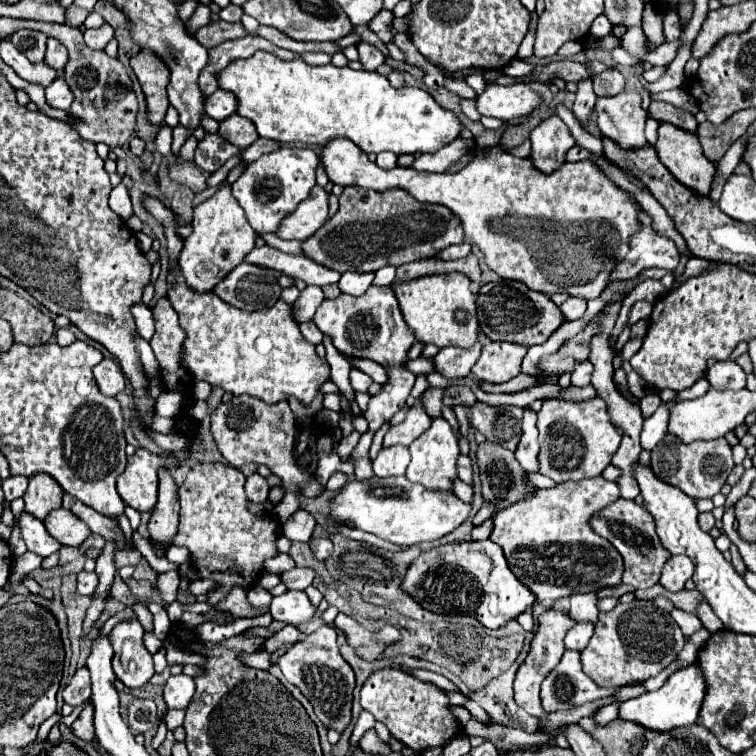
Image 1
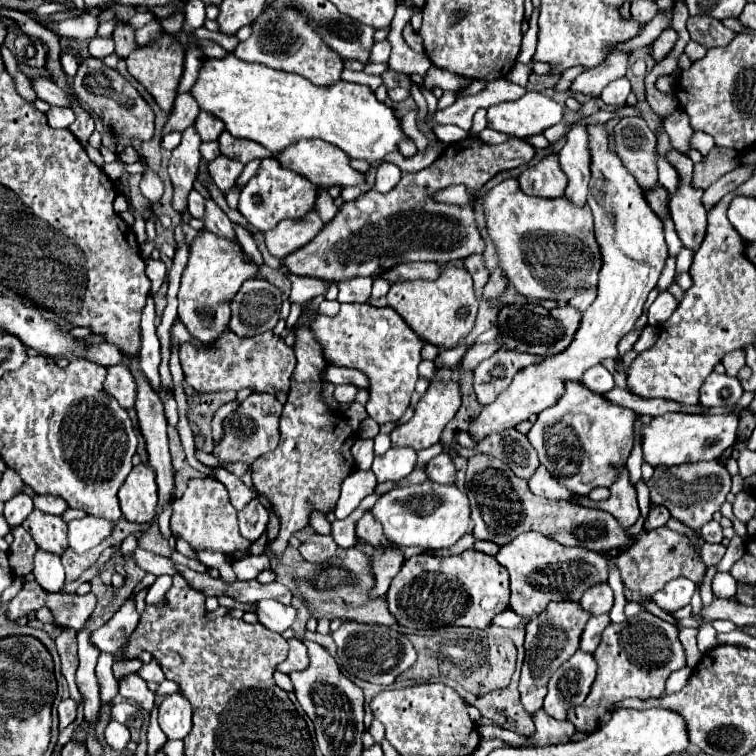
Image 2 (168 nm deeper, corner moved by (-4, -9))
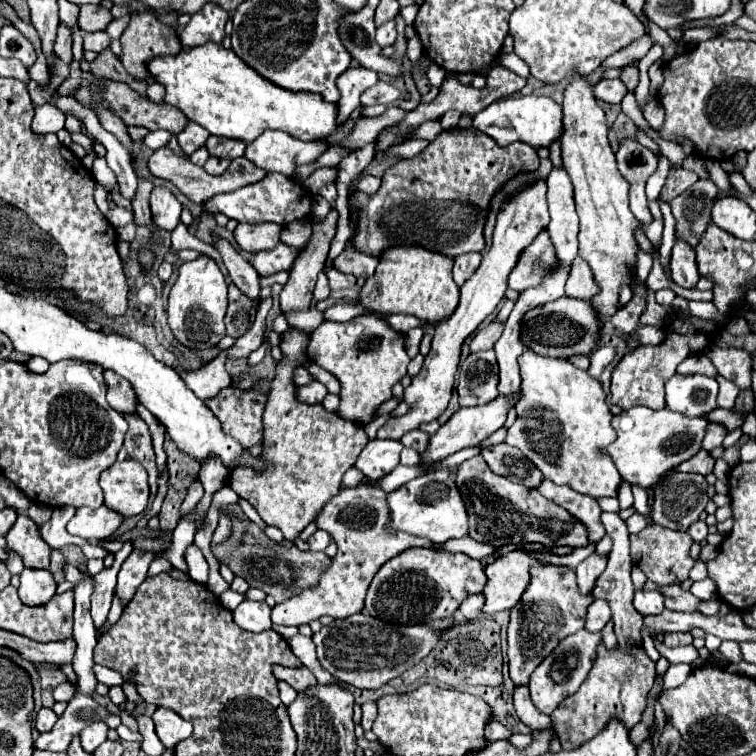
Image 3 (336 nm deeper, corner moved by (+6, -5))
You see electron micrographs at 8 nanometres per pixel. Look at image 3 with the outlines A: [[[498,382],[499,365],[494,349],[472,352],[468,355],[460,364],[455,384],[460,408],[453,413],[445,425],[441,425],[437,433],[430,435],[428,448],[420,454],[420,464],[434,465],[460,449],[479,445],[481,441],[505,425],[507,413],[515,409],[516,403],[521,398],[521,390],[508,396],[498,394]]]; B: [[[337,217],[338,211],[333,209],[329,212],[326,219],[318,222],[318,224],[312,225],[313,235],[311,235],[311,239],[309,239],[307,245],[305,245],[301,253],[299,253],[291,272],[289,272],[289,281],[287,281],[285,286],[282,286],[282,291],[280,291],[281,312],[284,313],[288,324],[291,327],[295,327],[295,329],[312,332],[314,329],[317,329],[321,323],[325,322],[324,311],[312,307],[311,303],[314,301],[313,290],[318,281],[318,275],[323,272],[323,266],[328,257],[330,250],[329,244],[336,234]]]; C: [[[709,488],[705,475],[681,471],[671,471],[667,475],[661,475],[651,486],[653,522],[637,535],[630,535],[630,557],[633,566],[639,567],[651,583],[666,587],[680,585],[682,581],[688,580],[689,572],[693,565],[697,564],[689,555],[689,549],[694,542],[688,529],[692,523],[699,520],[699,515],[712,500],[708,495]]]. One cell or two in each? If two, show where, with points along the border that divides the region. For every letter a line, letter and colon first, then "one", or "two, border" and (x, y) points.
A: two, border (497, 393), (485, 404), (460, 408)
B: two, border (311, 307), (306, 310), (292, 311), (284, 314)
C: two, border (653, 520), (655, 523), (662, 524), (668, 528), (687, 531)

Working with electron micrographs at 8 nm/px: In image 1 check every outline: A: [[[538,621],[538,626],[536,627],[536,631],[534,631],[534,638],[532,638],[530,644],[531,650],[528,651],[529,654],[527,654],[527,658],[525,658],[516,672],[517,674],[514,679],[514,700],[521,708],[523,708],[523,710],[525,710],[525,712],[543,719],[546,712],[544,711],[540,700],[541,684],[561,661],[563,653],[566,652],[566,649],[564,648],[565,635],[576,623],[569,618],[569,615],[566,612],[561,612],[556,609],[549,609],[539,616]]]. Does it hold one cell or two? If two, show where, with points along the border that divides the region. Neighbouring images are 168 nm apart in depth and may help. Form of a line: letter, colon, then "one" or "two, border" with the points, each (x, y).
A: one

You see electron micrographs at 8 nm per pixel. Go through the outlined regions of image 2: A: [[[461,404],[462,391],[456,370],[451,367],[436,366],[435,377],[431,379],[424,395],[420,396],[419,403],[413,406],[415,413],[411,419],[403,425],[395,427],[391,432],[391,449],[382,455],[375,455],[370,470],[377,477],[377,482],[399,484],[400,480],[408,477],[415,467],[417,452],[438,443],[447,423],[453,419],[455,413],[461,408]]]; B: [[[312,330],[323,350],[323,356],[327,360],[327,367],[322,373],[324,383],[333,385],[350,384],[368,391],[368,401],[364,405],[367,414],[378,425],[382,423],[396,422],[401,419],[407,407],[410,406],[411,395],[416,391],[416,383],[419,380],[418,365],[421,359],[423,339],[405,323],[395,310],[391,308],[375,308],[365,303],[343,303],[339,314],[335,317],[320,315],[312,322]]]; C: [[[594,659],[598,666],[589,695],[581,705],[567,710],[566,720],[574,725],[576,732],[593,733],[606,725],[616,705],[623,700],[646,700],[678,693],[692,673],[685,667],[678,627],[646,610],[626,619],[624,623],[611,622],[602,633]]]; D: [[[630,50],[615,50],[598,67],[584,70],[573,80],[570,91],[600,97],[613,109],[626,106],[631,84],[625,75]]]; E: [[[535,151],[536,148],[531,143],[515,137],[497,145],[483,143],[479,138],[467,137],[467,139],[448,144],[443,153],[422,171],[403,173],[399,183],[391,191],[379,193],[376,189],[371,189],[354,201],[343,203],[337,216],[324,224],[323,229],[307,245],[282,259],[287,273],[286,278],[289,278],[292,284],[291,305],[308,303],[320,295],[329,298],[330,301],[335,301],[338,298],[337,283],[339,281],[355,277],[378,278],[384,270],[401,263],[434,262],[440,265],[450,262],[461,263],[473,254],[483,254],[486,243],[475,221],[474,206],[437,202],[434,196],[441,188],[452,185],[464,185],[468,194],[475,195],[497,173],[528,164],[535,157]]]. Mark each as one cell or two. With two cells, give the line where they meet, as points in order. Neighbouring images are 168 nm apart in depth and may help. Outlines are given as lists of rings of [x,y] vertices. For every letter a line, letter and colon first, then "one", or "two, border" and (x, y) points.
A: two, border (392, 446), (410, 446), (416, 452)
B: two, border (328, 364), (355, 368), (367, 379), (366, 389)
C: two, border (684, 667), (675, 670), (666, 679), (665, 693)
D: two, border (624, 77), (621, 76), (613, 80), (599, 96)
E: two, border (287, 273), (298, 276), (313, 276), (336, 283)

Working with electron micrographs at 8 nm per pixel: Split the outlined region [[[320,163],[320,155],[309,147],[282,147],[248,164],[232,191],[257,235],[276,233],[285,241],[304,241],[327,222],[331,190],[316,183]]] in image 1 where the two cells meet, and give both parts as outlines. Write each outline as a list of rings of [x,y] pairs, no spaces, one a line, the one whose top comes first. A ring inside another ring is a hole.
[[[282,147],[248,164],[241,177],[232,185],[232,191],[245,212],[248,224],[257,235],[278,233],[283,219],[309,197],[316,183],[316,170],[320,163],[320,155],[309,147]]]
[[[315,183],[309,197],[283,219],[276,236],[285,241],[304,241],[310,238],[328,220],[330,193],[329,188]]]

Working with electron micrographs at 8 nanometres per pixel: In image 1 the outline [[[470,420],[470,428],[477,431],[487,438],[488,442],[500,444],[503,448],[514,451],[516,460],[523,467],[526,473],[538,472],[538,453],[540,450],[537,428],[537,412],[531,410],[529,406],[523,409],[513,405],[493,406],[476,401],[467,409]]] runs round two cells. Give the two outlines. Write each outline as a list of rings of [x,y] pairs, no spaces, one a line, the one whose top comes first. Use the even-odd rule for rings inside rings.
[[[476,401],[467,409],[470,428],[487,438],[488,442],[516,450],[522,436],[523,410],[518,406],[493,406]]]
[[[529,406],[523,407],[522,436],[517,449],[514,450],[516,460],[526,473],[538,472],[538,453],[540,450],[537,428],[537,412]]]

